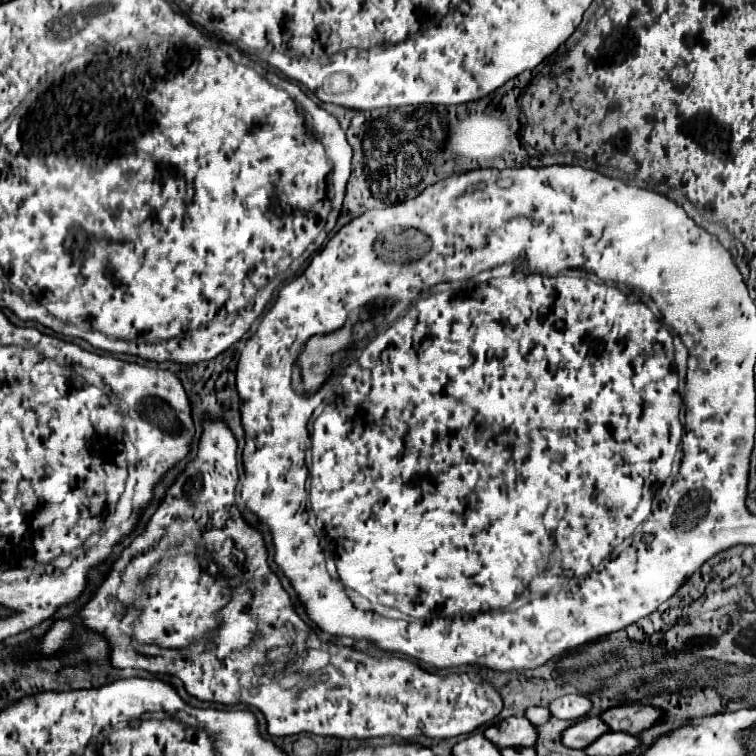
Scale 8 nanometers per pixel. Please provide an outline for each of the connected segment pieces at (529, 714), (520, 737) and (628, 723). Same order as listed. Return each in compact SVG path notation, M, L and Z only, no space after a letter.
M532 706L532 708L526 708L526 710L524 710L524 716L526 716L534 726L540 726L540 724L544 724L544 722L550 718L550 712L548 712L546 708Z
M504 718L484 730L484 736L492 740L498 748L506 746L534 746L536 728L526 718Z
M630 704L630 706L614 706L600 714L600 720L606 722L606 726L612 732L626 732L626 734L638 734L644 728L652 726L660 718L660 710L646 706L646 704Z

